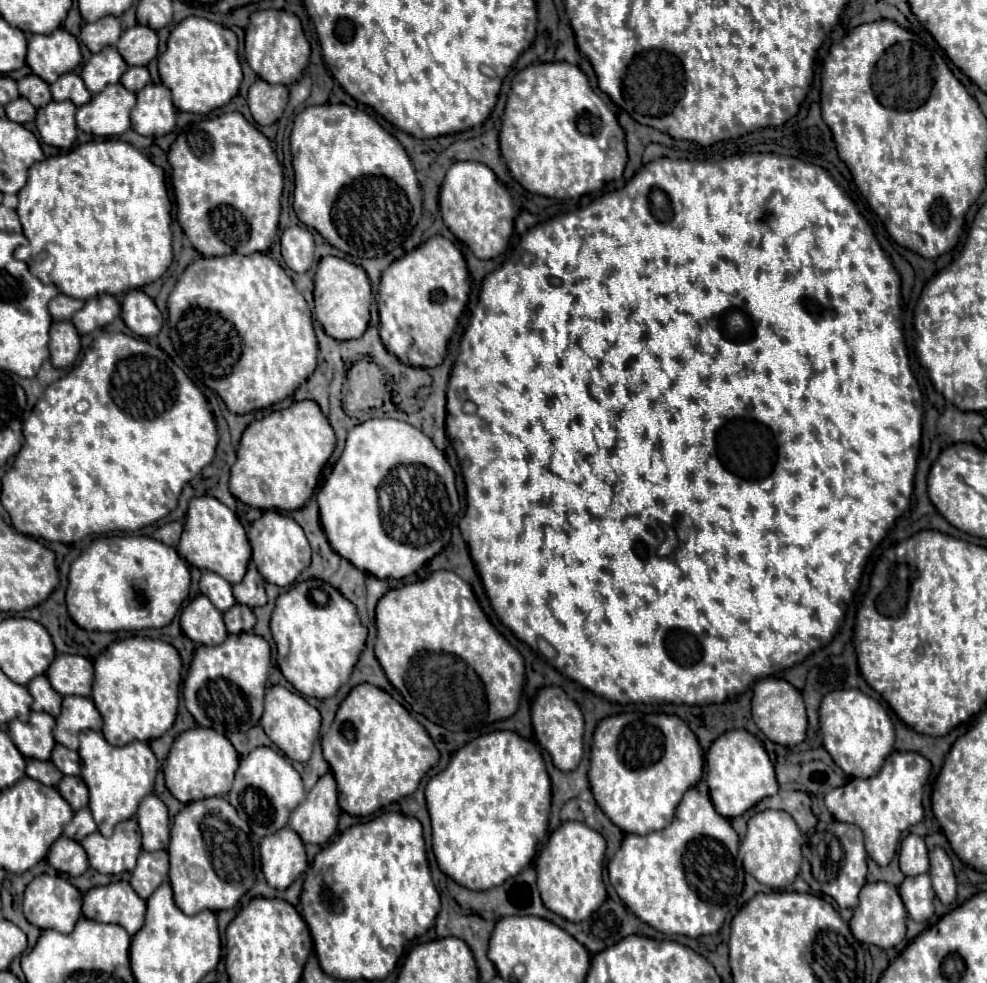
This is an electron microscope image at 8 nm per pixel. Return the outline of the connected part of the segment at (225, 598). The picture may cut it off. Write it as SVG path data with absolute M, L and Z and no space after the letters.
M202 571L200 593L206 595L218 611L226 611L236 603L236 599L232 597L232 585L212 571Z

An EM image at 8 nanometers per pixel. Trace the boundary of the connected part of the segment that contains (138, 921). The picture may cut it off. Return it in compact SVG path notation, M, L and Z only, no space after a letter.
M126 881L92 887L84 895L84 917L98 923L118 923L128 935L134 935L144 925L146 901Z

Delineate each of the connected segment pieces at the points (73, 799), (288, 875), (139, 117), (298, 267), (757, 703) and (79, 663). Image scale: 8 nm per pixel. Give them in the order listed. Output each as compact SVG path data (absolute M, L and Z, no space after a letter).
M62 777L58 791L72 805L74 811L88 807L88 787L84 785L82 777Z
M290 827L264 837L260 843L260 857L262 873L276 889L286 889L308 867L304 843Z
M150 83L140 93L132 109L132 129L146 137L168 135L176 125L176 107L172 103L172 93L162 83Z
M292 225L282 233L282 259L286 265L296 271L308 271L314 255L314 237L306 227Z
M764 677L754 683L752 687L752 719L758 725L758 729L774 743L780 743L784 747L794 747L804 741L806 737L806 709L802 695L796 687L792 687L786 679L780 677Z
M60 653L50 669L46 671L46 677L50 685L60 695L90 695L92 687L92 661L82 655L66 655Z

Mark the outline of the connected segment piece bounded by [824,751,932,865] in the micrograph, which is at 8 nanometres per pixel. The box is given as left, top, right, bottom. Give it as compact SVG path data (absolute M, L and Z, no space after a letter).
M892 751L878 775L872 779L852 779L846 785L828 791L824 801L836 821L858 825L864 833L868 855L878 865L888 865L896 853L902 833L910 825L922 821L922 795L930 769L930 761L920 753Z

